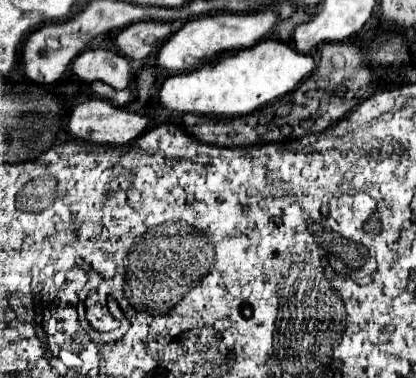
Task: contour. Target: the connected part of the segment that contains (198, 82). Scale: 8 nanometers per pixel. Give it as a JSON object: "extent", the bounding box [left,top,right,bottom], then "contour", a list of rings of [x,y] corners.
{"extent":[159,40,315,118],"contour":[[[263,40],[251,48],[225,54],[201,70],[169,76],[159,90],[159,106],[181,114],[203,114],[209,118],[245,116],[261,106],[285,96],[303,82],[315,68],[311,56],[295,52],[277,40]]]}

